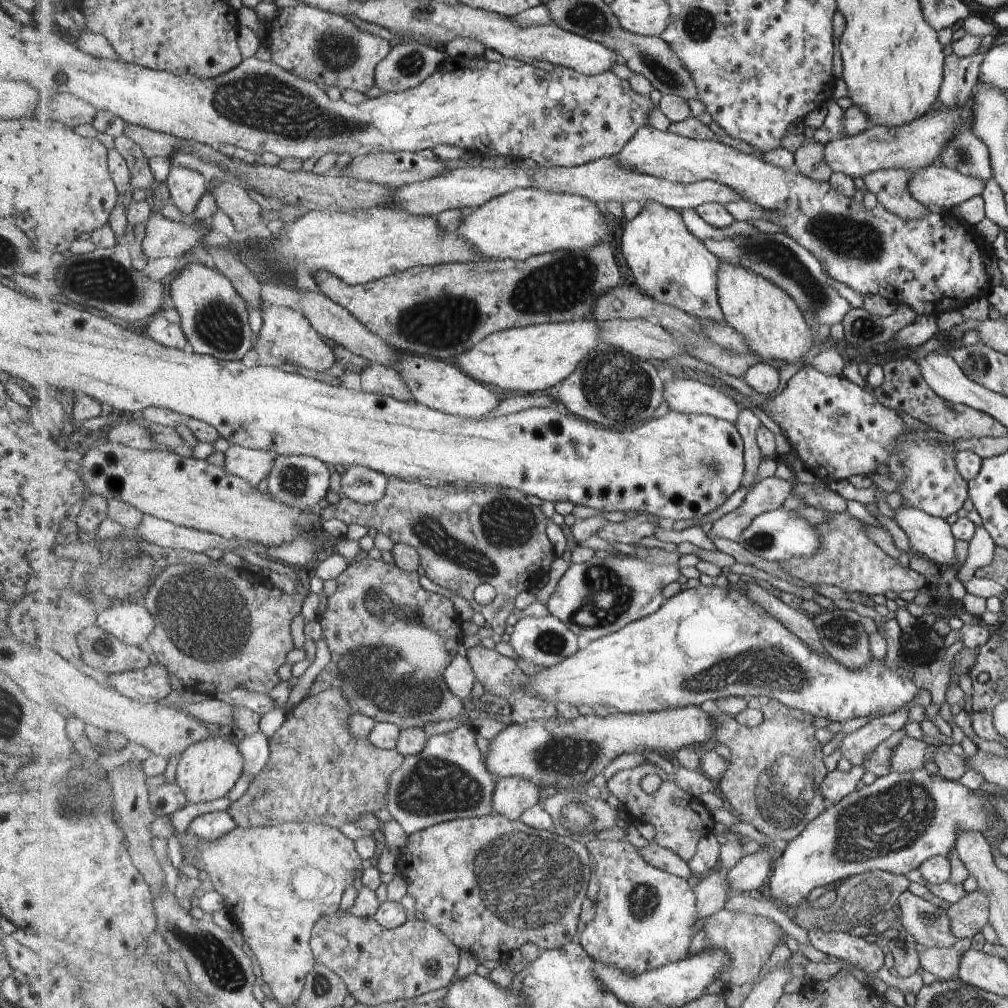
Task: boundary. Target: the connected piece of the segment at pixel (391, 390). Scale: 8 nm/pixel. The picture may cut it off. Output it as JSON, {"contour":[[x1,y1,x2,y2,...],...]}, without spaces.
{"contour":[[372,363,360,373,361,390,366,393,387,395,400,401,413,400,412,392,393,367]]}

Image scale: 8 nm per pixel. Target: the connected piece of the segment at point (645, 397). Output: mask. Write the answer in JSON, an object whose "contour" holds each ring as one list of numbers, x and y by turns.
{"contour":[[603,342,561,383,557,400,563,402,573,415,599,426,617,430,634,428,650,421,663,404,665,382,662,379,651,362]]}

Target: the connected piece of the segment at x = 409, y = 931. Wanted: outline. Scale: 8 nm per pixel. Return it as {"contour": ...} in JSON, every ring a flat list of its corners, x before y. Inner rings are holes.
{"contour":[[347,912,321,917,318,924,314,926,310,945,317,962,339,973,357,1002,372,1007,385,1002,397,1002,397,1000,412,1001,423,996,425,992,437,992,439,988,449,987,457,974,462,951,433,923,412,918,403,926,388,929,375,917,355,916]]}

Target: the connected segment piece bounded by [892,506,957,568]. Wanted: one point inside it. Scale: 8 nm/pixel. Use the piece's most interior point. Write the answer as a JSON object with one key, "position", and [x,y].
{"position":[930,537]}

